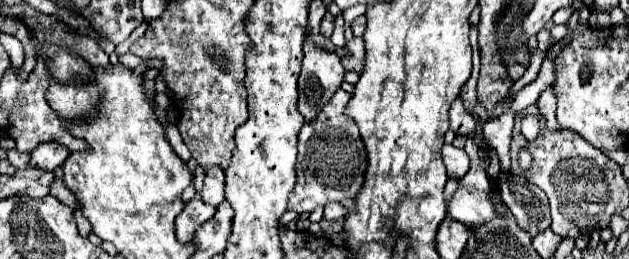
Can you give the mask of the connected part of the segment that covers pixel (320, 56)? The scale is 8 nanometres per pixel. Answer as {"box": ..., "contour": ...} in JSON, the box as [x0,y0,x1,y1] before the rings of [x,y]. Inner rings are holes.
{"box":[299,34,345,120],"contour":[[[309,34],[303,42],[303,64],[299,76],[299,112],[313,120],[341,86],[345,68],[335,52],[317,46]]]}

